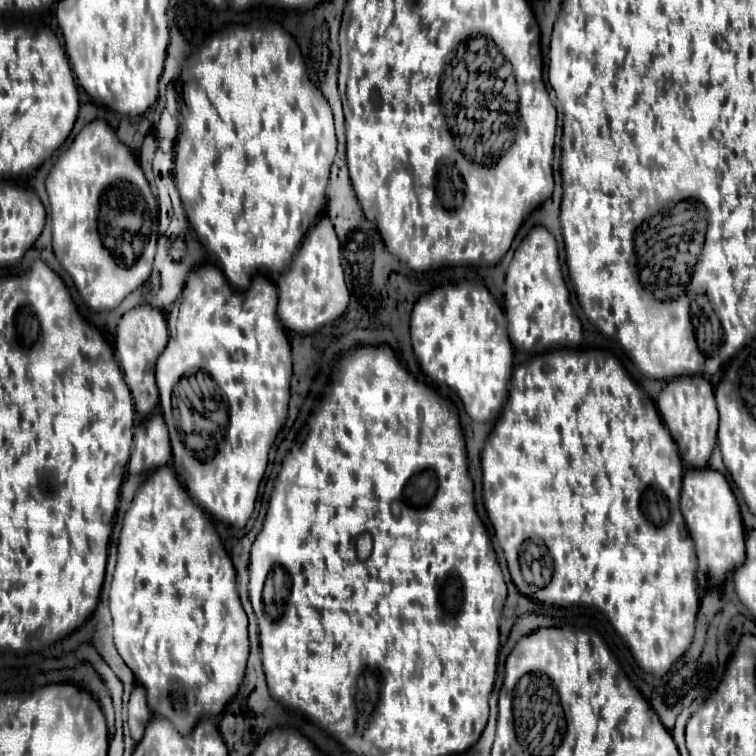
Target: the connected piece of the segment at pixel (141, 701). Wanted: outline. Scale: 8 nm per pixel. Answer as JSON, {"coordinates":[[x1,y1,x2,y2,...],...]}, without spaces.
{"coordinates":[[135,684,131,698,129,698,129,704,127,704,127,724,129,724,131,736,135,742,141,740,149,718,151,718,151,710,149,710,147,700,145,700,145,688,141,684]]}

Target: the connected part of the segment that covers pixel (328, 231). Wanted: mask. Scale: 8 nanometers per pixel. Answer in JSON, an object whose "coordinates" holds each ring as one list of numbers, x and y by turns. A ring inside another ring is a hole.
{"coordinates":[[321,216,311,226,291,268,283,272,281,278,277,280,277,290,279,290,279,306,277,306,279,320,283,322,285,328,301,334,319,330,323,324,333,322,347,310,349,288,345,284,345,274,341,266,341,246,331,226,331,218]]}

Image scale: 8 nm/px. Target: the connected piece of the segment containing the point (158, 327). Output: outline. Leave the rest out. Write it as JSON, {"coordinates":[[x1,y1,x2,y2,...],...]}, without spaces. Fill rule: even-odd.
{"coordinates":[[141,304,141,306,131,308,129,312,121,316,119,326,117,326,115,356,123,370,125,382,131,390,131,396,135,400,135,410,143,418,147,418,147,414,151,414,159,402,159,392,157,392,157,382,155,382,155,362,157,362,157,356,167,346,167,338,169,338,167,318,159,308,151,304]]}

